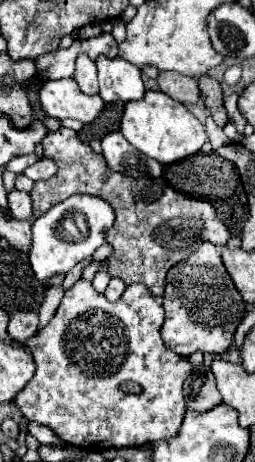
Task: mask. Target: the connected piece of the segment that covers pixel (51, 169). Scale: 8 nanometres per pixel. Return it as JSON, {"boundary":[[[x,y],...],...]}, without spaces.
{"boundary":[[[40,158],[32,166],[28,166],[24,170],[24,174],[30,180],[48,180],[48,178],[52,178],[56,174],[56,170],[58,170],[58,166],[56,166],[56,162],[52,158]]]}

